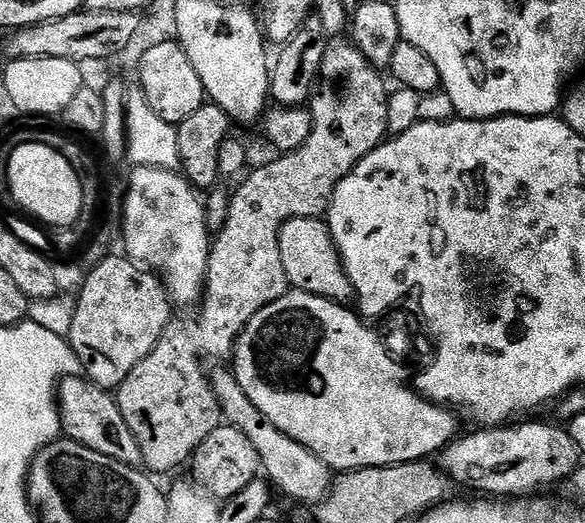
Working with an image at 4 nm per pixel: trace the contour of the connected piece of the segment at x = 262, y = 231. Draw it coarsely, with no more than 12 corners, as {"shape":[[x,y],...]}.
{"shape":[[326,44],[303,147],[232,190],[185,333],[233,352],[290,292],[279,231],[389,133],[390,90]]}

